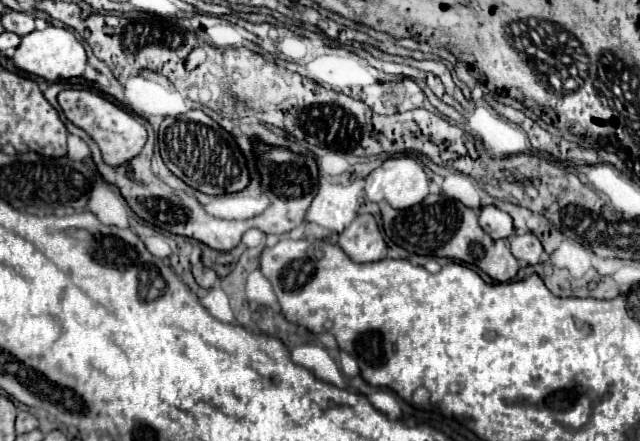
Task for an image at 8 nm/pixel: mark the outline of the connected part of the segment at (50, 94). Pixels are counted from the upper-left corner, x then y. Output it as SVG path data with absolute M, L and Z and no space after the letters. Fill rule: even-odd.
M52 83L52 85L44 91L46 101L48 101L54 109L58 109L58 111L60 111L60 105L56 103L56 95L58 95L62 89L68 89L68 87L72 87L72 85L68 85L68 83Z

